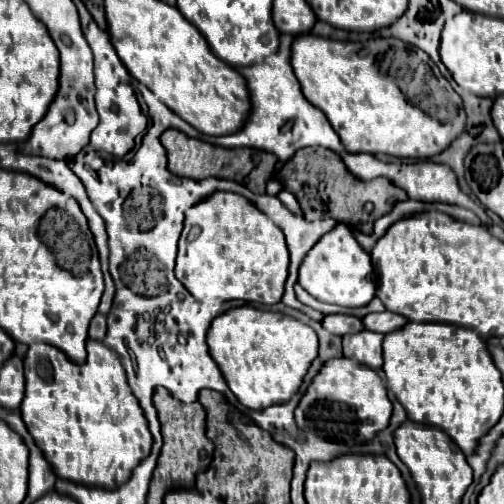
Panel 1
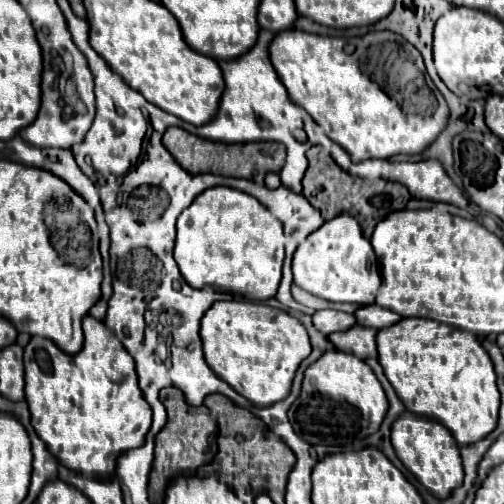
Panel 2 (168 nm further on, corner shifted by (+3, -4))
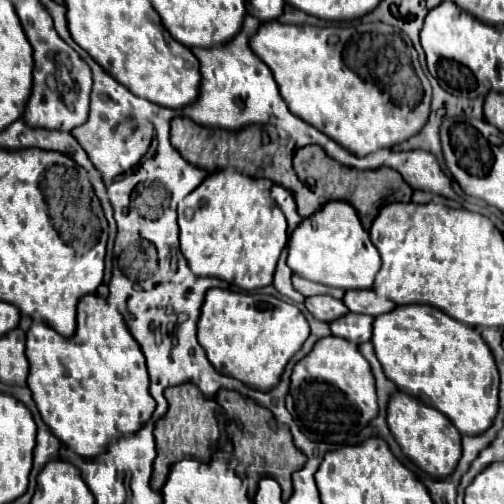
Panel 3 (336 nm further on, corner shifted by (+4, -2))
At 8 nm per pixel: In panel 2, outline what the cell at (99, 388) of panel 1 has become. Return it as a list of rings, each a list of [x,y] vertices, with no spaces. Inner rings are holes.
[[[84,315],[84,347],[78,355],[68,355],[60,351],[57,345],[46,338],[31,337],[28,347],[24,349],[24,367],[26,367],[26,401],[32,413],[32,427],[38,437],[48,445],[50,453],[66,467],[88,473],[94,477],[110,477],[116,467],[116,457],[120,453],[140,447],[152,423],[152,409],[144,399],[138,387],[138,375],[134,359],[126,353],[124,345],[108,331],[108,327]]]

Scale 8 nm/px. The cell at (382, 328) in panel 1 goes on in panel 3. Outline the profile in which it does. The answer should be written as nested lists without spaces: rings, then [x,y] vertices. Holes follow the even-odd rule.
[[[347,291],[343,297],[343,303],[349,307],[349,311],[365,313],[371,317],[379,317],[395,309],[395,303],[375,295],[373,291]]]

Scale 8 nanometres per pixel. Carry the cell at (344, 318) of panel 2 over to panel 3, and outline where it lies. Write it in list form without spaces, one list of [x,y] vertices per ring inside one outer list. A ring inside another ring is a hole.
[[[315,295],[315,297],[305,299],[305,307],[315,319],[325,321],[325,323],[331,323],[349,313],[341,301],[337,301],[333,297],[325,297],[325,295]]]

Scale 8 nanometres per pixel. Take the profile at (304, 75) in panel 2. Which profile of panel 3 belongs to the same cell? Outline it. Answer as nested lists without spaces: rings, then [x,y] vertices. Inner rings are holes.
[[[271,21],[263,23],[251,37],[251,49],[273,71],[281,97],[289,109],[339,145],[345,145],[345,149],[353,155],[363,157],[377,149],[399,145],[405,139],[417,135],[429,119],[431,97],[423,99],[423,103],[413,111],[397,107],[389,93],[383,93],[373,83],[363,81],[345,65],[341,31],[345,29],[319,29],[309,25],[283,25],[279,21]]]

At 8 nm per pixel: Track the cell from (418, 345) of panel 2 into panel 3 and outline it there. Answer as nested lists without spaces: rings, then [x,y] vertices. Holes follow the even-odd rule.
[[[401,305],[387,315],[375,317],[371,343],[385,375],[399,387],[399,391],[441,411],[459,429],[461,435],[481,435],[487,431],[487,427],[491,427],[499,409],[499,373],[491,349],[481,339],[477,329],[463,325],[429,305]]]

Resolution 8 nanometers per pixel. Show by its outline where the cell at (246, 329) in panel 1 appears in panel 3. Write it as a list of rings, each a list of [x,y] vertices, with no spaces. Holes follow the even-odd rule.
[[[225,289],[207,291],[197,325],[197,339],[211,365],[219,373],[231,375],[257,391],[277,387],[285,365],[303,347],[307,337],[309,323],[297,305],[271,295],[233,293]]]

